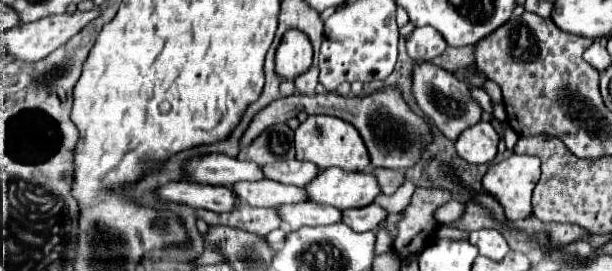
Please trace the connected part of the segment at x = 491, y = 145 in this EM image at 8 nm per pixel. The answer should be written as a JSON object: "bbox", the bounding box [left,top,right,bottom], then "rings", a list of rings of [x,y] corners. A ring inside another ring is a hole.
{"bbox":[457,122,499,164],"rings":[[[479,122],[467,128],[457,140],[457,154],[471,164],[487,164],[495,158],[499,134],[491,122]]]}

